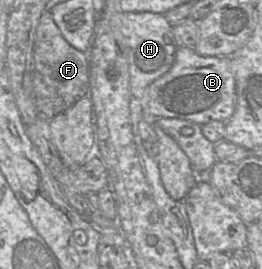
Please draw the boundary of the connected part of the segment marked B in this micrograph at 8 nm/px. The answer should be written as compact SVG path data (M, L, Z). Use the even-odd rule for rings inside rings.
M177 47L171 69L154 80L141 100L130 102L133 132L138 135L138 122L142 119L153 124L162 117L187 120L198 125L211 121L227 122L234 113L236 77L230 56L203 56L192 47Z

